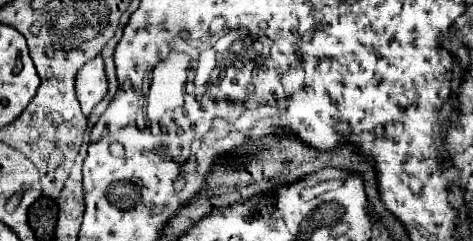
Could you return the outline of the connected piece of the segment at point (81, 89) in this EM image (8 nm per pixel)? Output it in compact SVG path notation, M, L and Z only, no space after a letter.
M96 56L80 72L76 74L76 96L82 106L84 116L90 116L92 108L106 96L108 92L108 78L104 72L102 56Z

